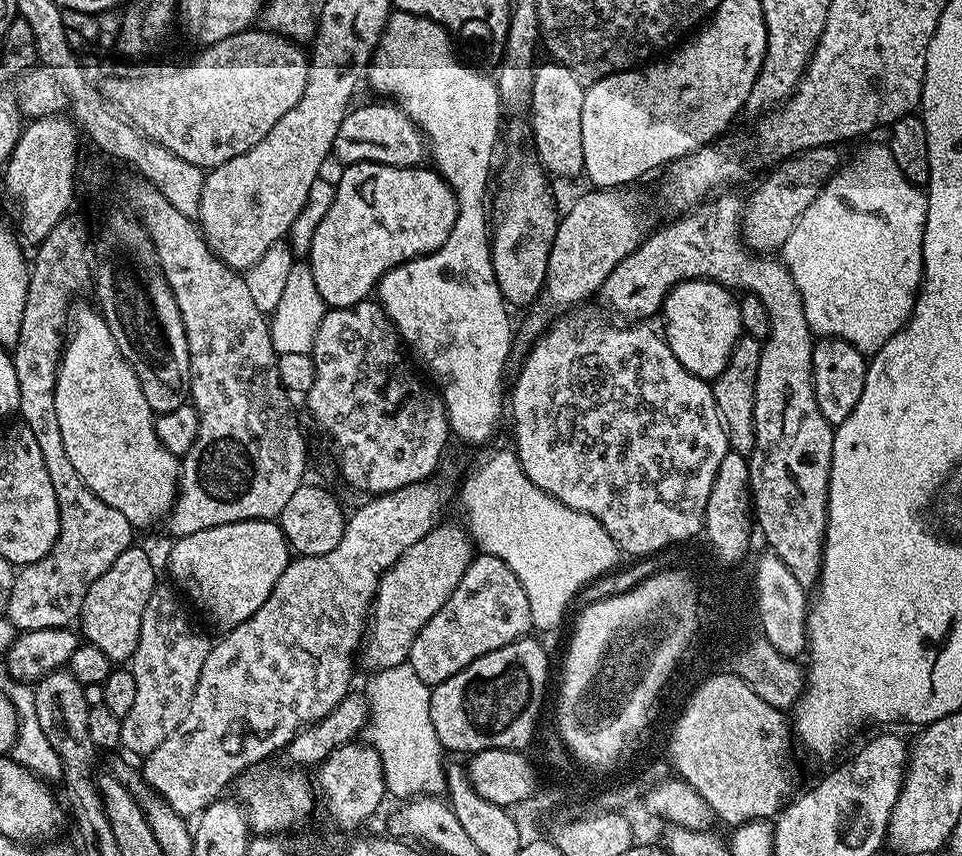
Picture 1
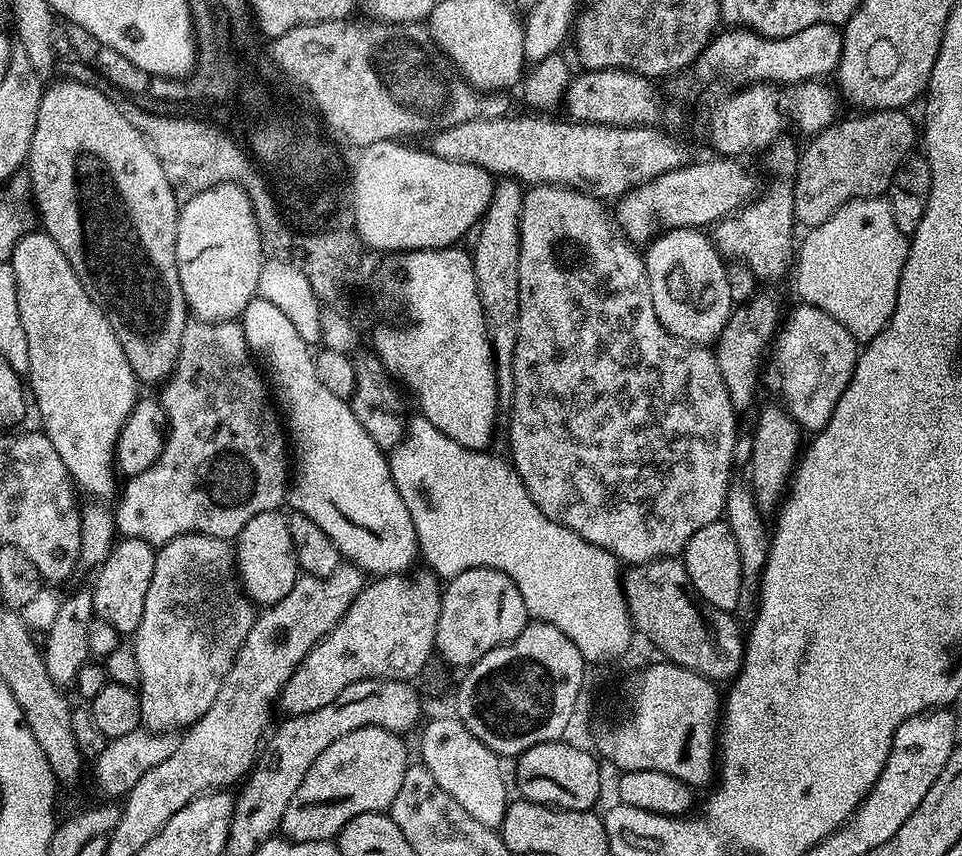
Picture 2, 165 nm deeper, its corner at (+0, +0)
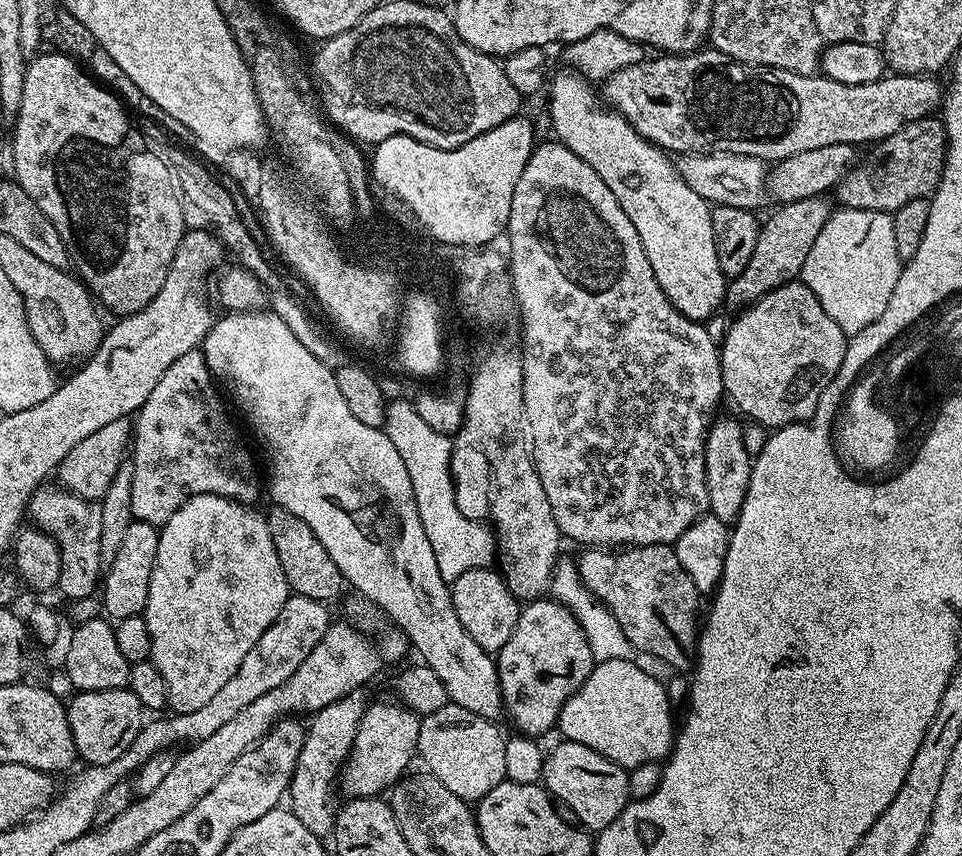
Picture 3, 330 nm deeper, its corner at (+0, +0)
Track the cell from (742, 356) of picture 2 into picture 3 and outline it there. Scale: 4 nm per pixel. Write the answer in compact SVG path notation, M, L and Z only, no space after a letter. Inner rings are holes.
M811 196L789 204L780 204L777 212L768 221L765 219L761 223L758 243L754 245L754 254L750 257L746 270L727 281L727 307L736 310L753 304L770 290L799 277L802 266L806 266L806 254L810 254L810 246L814 246L818 234L822 234L822 226L826 226L833 214L833 205L828 205L826 201L824 196Z

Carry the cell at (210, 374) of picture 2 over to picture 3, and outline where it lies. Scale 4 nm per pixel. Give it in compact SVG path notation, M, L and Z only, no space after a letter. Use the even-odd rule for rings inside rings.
M203 351L187 352L158 378L150 398L140 408L134 422L134 445L131 447L131 466L134 470L134 482L130 490L130 510L133 520L162 526L192 496L198 494L218 494L241 504L251 505L252 499L262 492L262 484L256 481L256 468L252 465L252 456L240 445L240 436L232 425L230 417L220 405L217 385L208 371Z

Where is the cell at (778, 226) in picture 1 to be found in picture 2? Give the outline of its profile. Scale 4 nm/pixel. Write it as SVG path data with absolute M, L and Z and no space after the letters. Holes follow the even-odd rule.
M887 108L881 112L865 111L863 114L852 114L849 120L837 119L829 128L815 133L808 145L803 145L800 161L792 182L796 195L797 225L811 230L822 226L846 202L864 200L868 196L884 196L889 191L892 179L904 162L913 155L912 147L918 144L918 124L908 117L907 111L898 108Z

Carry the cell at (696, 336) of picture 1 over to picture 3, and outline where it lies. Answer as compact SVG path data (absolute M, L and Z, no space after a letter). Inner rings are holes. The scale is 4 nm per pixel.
M571 75L556 76L553 80L551 77L546 88L548 116L556 131L555 139L578 154L578 158L582 158L582 162L590 165L594 174L598 174L598 178L610 186L610 194L618 198L618 206L626 210L626 218L634 222L634 230L638 230L638 238L642 238L642 250L646 250L646 258L650 258L650 270L654 270L654 278L658 278L662 294L670 298L682 315L691 320L708 322L726 300L726 278L718 266L718 254L714 251L712 208L707 200L694 194L694 190L686 184L684 175L669 153L638 134L621 112L605 103L601 93L591 88L593 85L583 75Z

